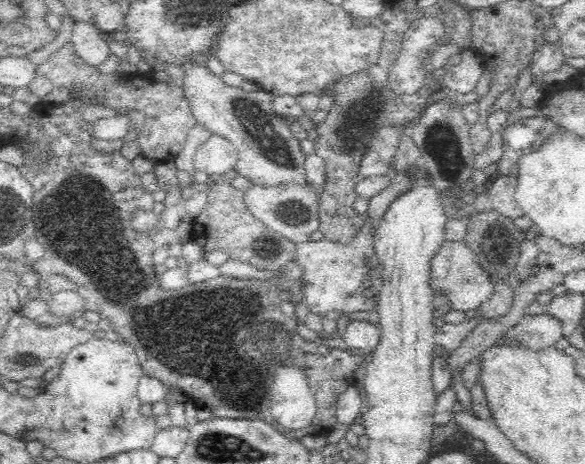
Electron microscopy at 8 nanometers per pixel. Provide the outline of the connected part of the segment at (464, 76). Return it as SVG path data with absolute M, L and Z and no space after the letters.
M472 48L460 51L460 57L456 65L448 65L441 78L442 84L438 88L448 87L460 93L475 91L482 71L485 69L483 57Z

